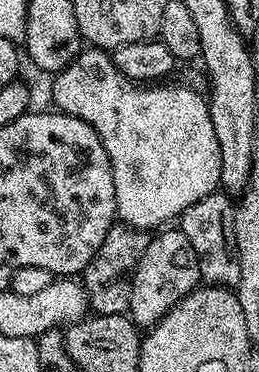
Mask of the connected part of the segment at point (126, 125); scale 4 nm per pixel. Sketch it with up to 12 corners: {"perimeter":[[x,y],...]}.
{"perimeter":[[82,49],[53,102],[99,136],[117,218],[164,227],[221,185],[209,104]]}

